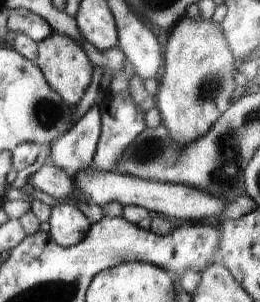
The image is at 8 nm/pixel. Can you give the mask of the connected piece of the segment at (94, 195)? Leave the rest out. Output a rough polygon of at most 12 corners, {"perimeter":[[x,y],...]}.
{"perimeter":[[88,168],[72,178],[79,203],[139,205],[189,223],[226,201],[189,185]]}

